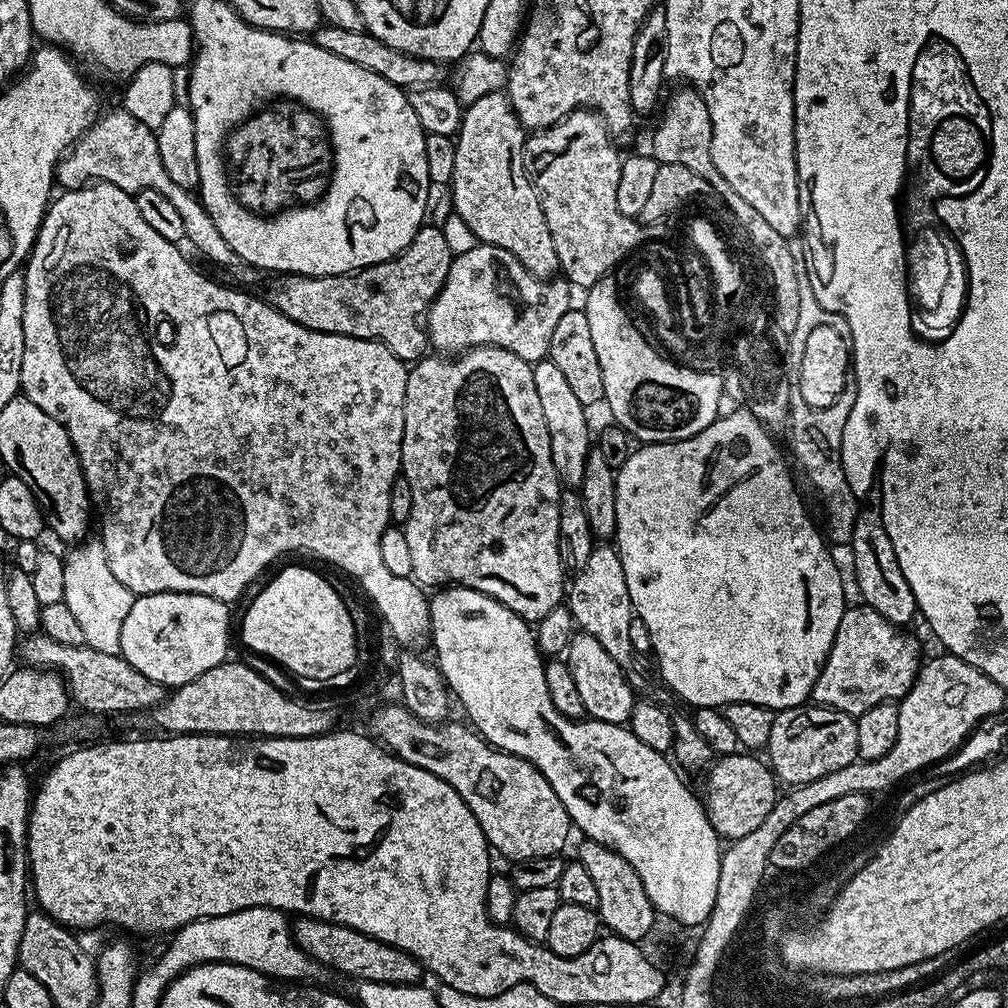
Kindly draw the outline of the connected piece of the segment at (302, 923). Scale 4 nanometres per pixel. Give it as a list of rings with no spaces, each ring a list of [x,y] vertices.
[[[302,916],[292,924],[292,937],[296,939],[297,946],[319,965],[326,964],[330,968],[337,968],[338,971],[353,976],[353,981],[369,980],[383,984],[421,983],[422,965],[413,956],[356,932],[353,928],[315,920],[313,916]]]

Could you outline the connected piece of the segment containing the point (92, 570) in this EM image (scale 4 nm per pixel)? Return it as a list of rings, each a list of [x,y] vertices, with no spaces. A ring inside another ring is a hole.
[[[100,538],[85,539],[67,549],[68,556],[63,557],[66,570],[66,590],[63,603],[70,606],[74,618],[82,625],[85,645],[89,648],[101,648],[106,654],[120,655],[122,646],[122,622],[126,622],[126,614],[130,614],[130,606],[134,593],[110,571],[106,562],[104,541]]]

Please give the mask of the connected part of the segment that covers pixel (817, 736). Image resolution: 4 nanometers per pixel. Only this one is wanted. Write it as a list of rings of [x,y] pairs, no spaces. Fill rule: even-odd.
[[[801,706],[776,712],[766,749],[767,763],[788,786],[808,784],[857,759],[858,730],[853,717],[833,708]]]

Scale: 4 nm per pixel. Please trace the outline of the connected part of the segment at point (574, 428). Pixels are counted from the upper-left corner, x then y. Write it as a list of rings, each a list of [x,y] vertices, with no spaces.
[[[550,358],[535,361],[532,373],[534,374],[534,384],[538,390],[538,398],[542,401],[542,412],[550,434],[556,472],[565,485],[583,485],[590,451],[590,445],[588,445],[589,413],[582,406],[582,402],[578,402],[576,395],[570,391],[570,385],[566,382],[562,370],[558,370],[558,366],[554,366],[554,362]]]

